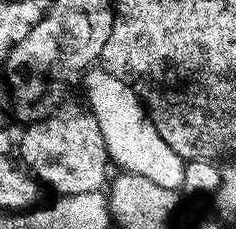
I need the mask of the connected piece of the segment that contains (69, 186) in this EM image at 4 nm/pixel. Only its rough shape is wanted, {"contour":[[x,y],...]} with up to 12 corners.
{"contour":[[60,110],[32,122],[18,158],[56,196],[103,191],[99,116]]}

